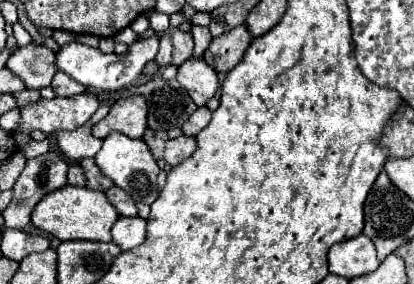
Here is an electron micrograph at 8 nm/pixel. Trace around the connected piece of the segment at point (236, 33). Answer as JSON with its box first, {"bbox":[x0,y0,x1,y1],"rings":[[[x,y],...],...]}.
{"bbox":[204,24,252,74],"rings":[[[240,24],[240,26],[236,26],[236,30],[230,30],[218,38],[212,38],[210,46],[204,52],[204,60],[210,58],[210,66],[216,72],[226,74],[242,60],[250,42],[252,42],[252,36],[250,36],[246,24]]]}

